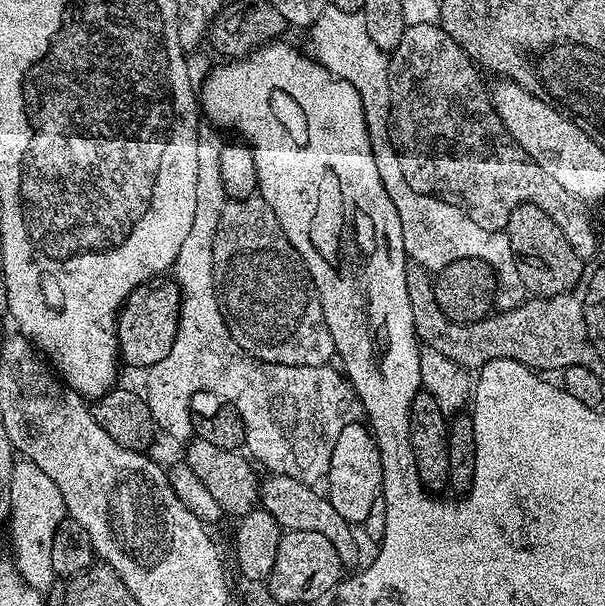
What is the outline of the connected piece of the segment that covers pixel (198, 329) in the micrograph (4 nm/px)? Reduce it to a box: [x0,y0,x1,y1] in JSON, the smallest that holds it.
[145,125,356,485]

